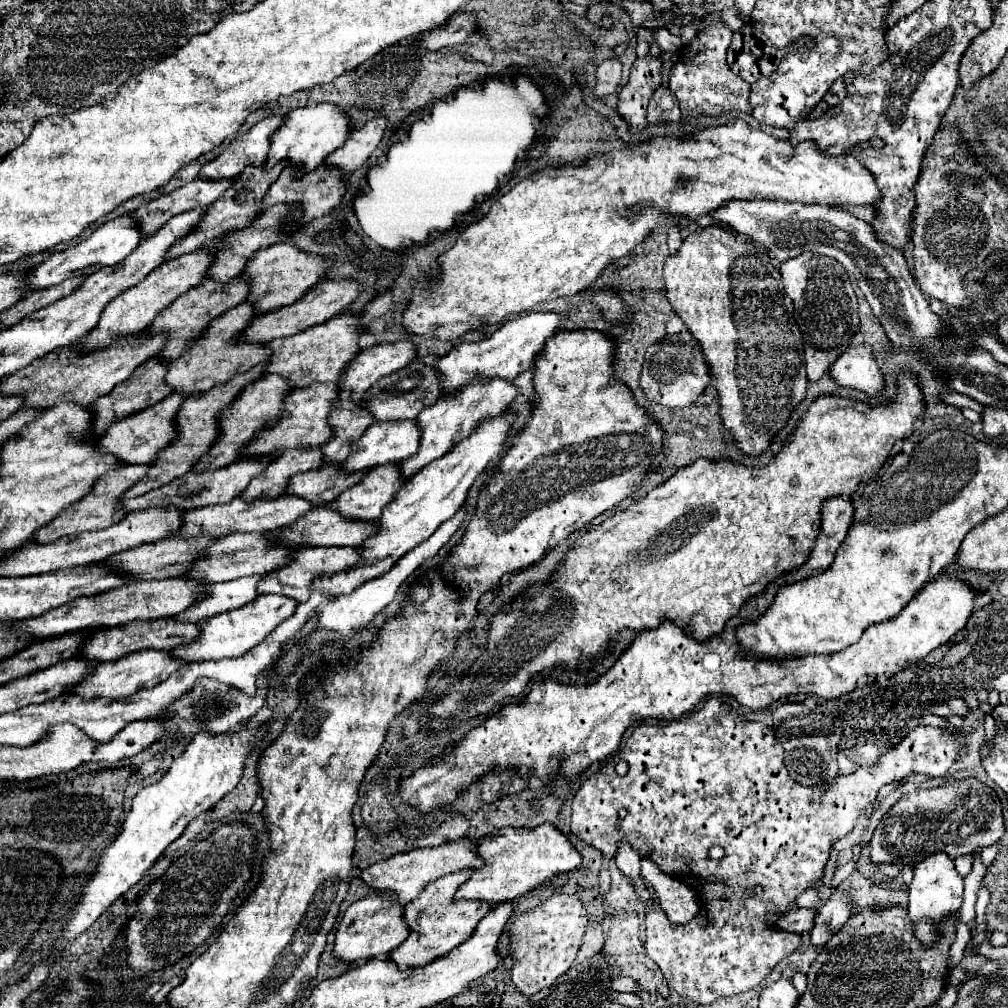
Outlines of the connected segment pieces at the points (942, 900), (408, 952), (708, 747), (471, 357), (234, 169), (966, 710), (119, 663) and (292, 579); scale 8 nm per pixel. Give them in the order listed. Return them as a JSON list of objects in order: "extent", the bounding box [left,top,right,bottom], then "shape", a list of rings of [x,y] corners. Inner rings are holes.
[{"extent":[908,853,964,945],"shape":[[[934,853],[926,857],[924,861],[914,865],[914,879],[910,883],[910,899],[908,899],[908,915],[916,923],[916,937],[924,945],[932,945],[936,939],[936,923],[940,923],[944,917],[958,913],[962,905],[962,891],[964,883],[958,875],[952,859],[946,853]]]},{"extent":[392,869,490,969],"shape":[[[462,869],[456,873],[450,873],[434,883],[430,883],[416,899],[412,899],[404,909],[406,923],[410,927],[408,939],[392,951],[392,961],[396,961],[402,969],[408,967],[422,967],[438,957],[444,957],[454,947],[466,943],[480,919],[490,911],[490,903],[486,901],[468,901],[468,899],[454,899],[456,889],[472,875],[474,869]]]},{"extent":[572,699,966,1005],"shape":[[[710,699],[700,711],[694,711],[690,713],[688,717],[682,717],[682,719],[676,719],[676,721],[666,721],[666,723],[660,723],[660,725],[648,725],[648,723],[642,723],[638,725],[630,737],[626,739],[624,747],[618,751],[618,759],[624,759],[628,765],[630,765],[630,771],[626,775],[618,775],[614,771],[614,765],[616,761],[608,761],[598,773],[594,773],[592,777],[588,777],[580,789],[576,791],[574,795],[574,801],[572,801],[572,833],[578,835],[584,843],[600,849],[606,857],[614,859],[616,853],[618,853],[618,843],[622,843],[622,839],[626,843],[630,843],[630,847],[634,851],[638,851],[640,857],[648,857],[652,863],[658,865],[658,869],[670,877],[676,877],[680,881],[684,881],[686,885],[694,887],[696,895],[698,895],[698,903],[700,903],[700,911],[696,913],[696,917],[692,917],[688,923],[684,925],[676,925],[676,923],[670,923],[664,909],[660,907],[660,903],[656,901],[650,901],[646,903],[646,917],[644,917],[644,925],[646,925],[646,941],[644,941],[644,947],[646,947],[646,953],[652,957],[652,961],[660,967],[662,975],[666,977],[670,989],[674,989],[678,995],[682,997],[688,997],[692,999],[694,1003],[700,1003],[700,1005],[710,1005],[712,1001],[716,1001],[718,997],[724,997],[724,995],[738,995],[738,993],[746,993],[746,991],[752,991],[756,989],[756,985],[760,985],[764,981],[764,977],[774,969],[774,965],[778,961],[782,961],[784,957],[788,957],[790,953],[794,953],[800,943],[802,943],[802,935],[798,933],[790,933],[790,931],[784,931],[784,929],[778,929],[774,923],[790,909],[796,909],[796,897],[800,893],[804,893],[808,887],[816,885],[818,881],[822,881],[824,877],[824,867],[830,859],[830,851],[834,847],[834,843],[842,837],[846,837],[848,833],[854,831],[856,823],[858,823],[858,817],[868,809],[868,805],[874,801],[874,797],[878,795],[880,787],[892,783],[892,781],[900,781],[904,779],[906,775],[914,775],[914,773],[922,773],[922,775],[928,775],[928,777],[942,777],[948,773],[948,769],[952,767],[954,761],[958,761],[962,755],[966,753],[966,743],[964,743],[964,733],[962,731],[946,731],[942,727],[932,727],[932,725],[924,725],[924,727],[918,727],[914,731],[910,731],[900,745],[896,745],[894,749],[890,749],[886,755],[880,757],[878,765],[874,767],[858,767],[856,773],[852,775],[846,775],[846,777],[838,777],[834,779],[834,783],[826,783],[824,787],[804,787],[800,783],[796,783],[790,775],[788,775],[788,769],[784,765],[784,751],[782,751],[782,745],[776,741],[772,729],[764,723],[756,723],[756,721],[744,721],[732,707],[720,703],[718,699]],[[620,809],[626,809],[626,817],[620,819],[618,811]],[[712,845],[720,845],[726,855],[722,857],[722,861],[714,861],[710,859],[708,855],[708,849]],[[760,885],[762,887],[762,893],[756,895],[754,893],[754,887]]]},{"extent":[436,313,566,393],"shape":[[[530,313],[530,315],[520,315],[510,321],[506,321],[494,335],[490,335],[484,341],[478,343],[460,343],[456,345],[448,355],[444,355],[436,369],[442,373],[440,387],[444,393],[458,389],[460,385],[484,381],[486,377],[504,377],[504,379],[514,379],[522,371],[528,371],[534,367],[536,357],[544,351],[546,339],[552,337],[558,329],[558,325],[566,317],[560,313]]]},{"extent":[200,113,286,179],"shape":[[[276,113],[258,121],[250,131],[238,135],[224,153],[206,163],[200,175],[206,179],[232,179],[248,165],[264,165],[270,151],[270,137],[282,127],[284,117],[286,115]]]},{"extent":[934,699,970,717],"shape":[[[948,699],[942,705],[934,707],[934,713],[938,715],[958,715],[958,717],[968,717],[970,715],[970,707],[966,707],[964,699]]]},{"extent":[68,649,190,699],"shape":[[[144,649],[144,651],[130,653],[126,657],[120,657],[116,661],[110,661],[110,663],[102,663],[88,679],[84,679],[82,683],[78,683],[76,687],[72,687],[68,691],[74,691],[74,693],[78,693],[86,699],[100,697],[100,695],[104,695],[104,697],[124,697],[124,695],[132,695],[140,689],[154,687],[156,683],[162,683],[164,679],[168,679],[174,671],[178,671],[182,667],[188,667],[188,665],[190,665],[188,661],[172,657],[172,651]]]},{"extent":[258,547,362,603],"shape":[[[300,547],[294,555],[292,561],[284,567],[280,567],[278,571],[268,573],[260,585],[258,585],[258,595],[264,593],[276,593],[276,595],[284,595],[290,599],[296,599],[298,603],[308,601],[308,597],[312,595],[312,585],[318,577],[324,575],[336,575],[340,571],[348,571],[352,569],[358,561],[362,559],[362,547]]]}]

